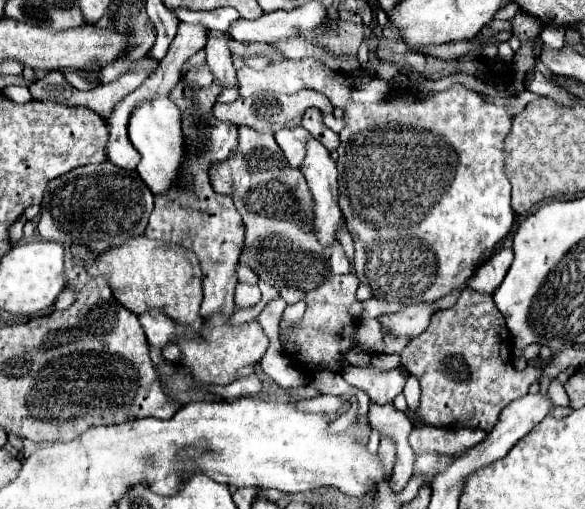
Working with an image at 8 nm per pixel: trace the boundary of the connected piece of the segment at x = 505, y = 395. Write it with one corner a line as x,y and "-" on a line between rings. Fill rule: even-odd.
469,286
463,288
453,308
439,310
433,316
429,328
413,338
407,350
401,352
403,368
417,376
421,384
417,418
439,428
467,426
489,432
497,424
501,410
527,394
529,386
541,376
544,366
527,365
525,370
517,370
511,360
511,346
503,340
499,330
505,330
505,320
491,294
481,294
-
451,364
455,366
455,374
471,376
477,372
477,378
447,378

